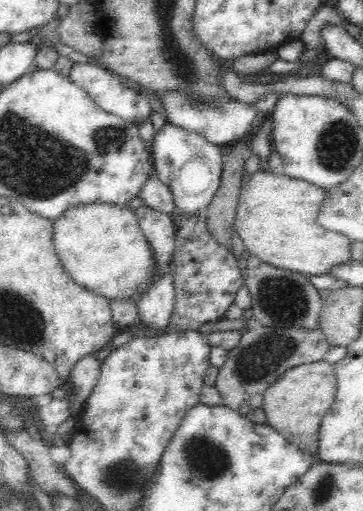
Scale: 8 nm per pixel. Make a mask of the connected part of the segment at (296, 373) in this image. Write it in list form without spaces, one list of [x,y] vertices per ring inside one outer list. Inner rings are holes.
[[[320,360],[290,368],[265,391],[262,408],[268,417],[266,424],[300,447],[304,453],[316,455],[322,418],[332,409],[336,395],[337,377],[332,364]]]

